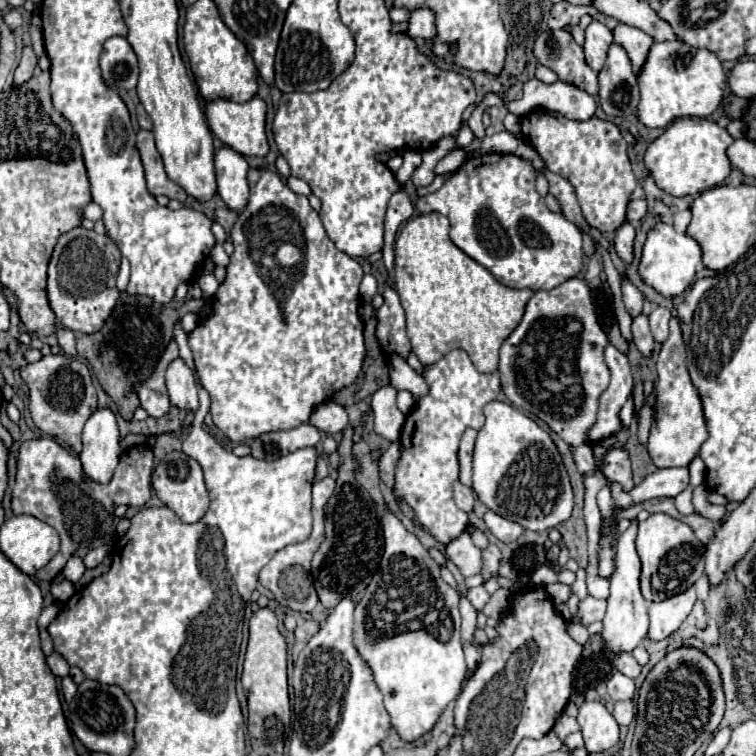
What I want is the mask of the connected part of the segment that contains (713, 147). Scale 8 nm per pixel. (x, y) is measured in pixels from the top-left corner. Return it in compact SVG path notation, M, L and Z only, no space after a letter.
M676 119L656 141L648 145L644 153L644 165L662 191L674 197L696 195L716 187L728 177L732 167L726 159L726 147L732 141L734 139L726 129L708 119Z

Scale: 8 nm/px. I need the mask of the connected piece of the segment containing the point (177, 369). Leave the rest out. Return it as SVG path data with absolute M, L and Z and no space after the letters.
M174 359L166 369L166 387L174 407L184 411L198 411L198 393L194 383L194 373L184 365L182 359Z

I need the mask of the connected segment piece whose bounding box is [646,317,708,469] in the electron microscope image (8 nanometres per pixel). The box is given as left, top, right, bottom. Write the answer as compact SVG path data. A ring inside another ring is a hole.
M678 317L670 319L670 337L662 345L656 361L658 383L656 383L656 403L654 403L654 425L650 427L648 455L652 463L660 467L688 467L688 463L698 455L700 445L706 441L708 431L702 413L702 399L692 383L686 369L686 345L680 331Z

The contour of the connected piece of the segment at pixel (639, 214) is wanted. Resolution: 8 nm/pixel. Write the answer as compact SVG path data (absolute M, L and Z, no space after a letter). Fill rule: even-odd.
M636 199L636 201L630 201L628 203L628 215L626 215L626 219L630 223L638 225L644 215L646 215L646 201L644 199Z

